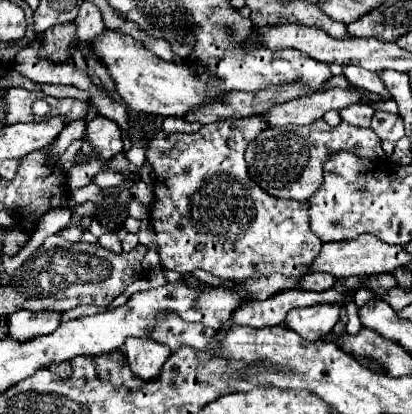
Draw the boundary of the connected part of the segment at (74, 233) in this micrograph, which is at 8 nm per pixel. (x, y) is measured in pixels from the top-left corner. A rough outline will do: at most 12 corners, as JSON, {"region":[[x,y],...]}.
{"region":[[68,226],[58,236],[76,244],[86,232],[82,226]]}

